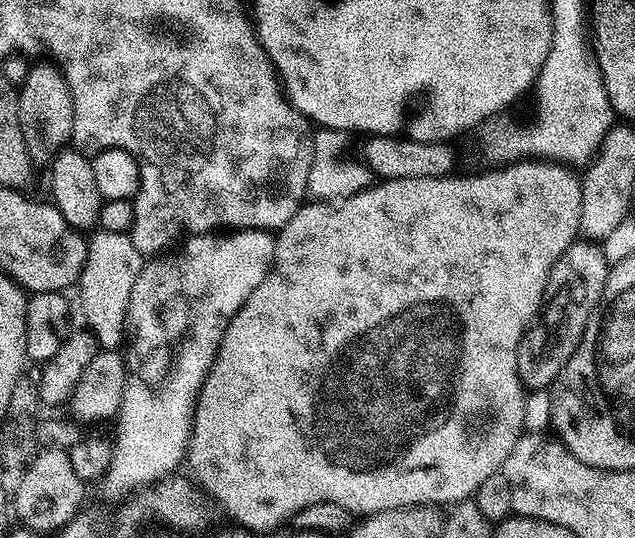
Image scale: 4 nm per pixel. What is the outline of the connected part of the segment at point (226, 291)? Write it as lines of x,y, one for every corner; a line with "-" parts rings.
234,230
193,234
179,248
149,257
141,265
128,305
127,374
120,409
114,417
116,440
111,443
112,459
98,486
106,501
119,503
133,492
153,482
162,482
179,471
176,469
182,466
188,452
196,398
208,369
214,364
222,336
242,304
250,300
254,288
266,280
275,256
276,239
269,231

